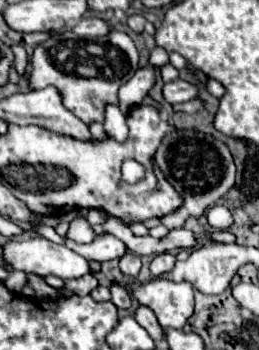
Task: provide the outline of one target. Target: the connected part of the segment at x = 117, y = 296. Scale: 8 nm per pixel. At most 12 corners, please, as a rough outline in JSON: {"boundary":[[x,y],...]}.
{"boundary":[[112,284],[112,302],[116,308],[132,306],[132,300],[128,298],[122,286]]}

